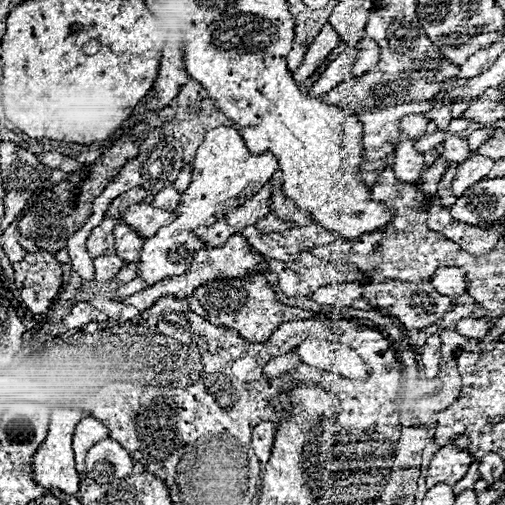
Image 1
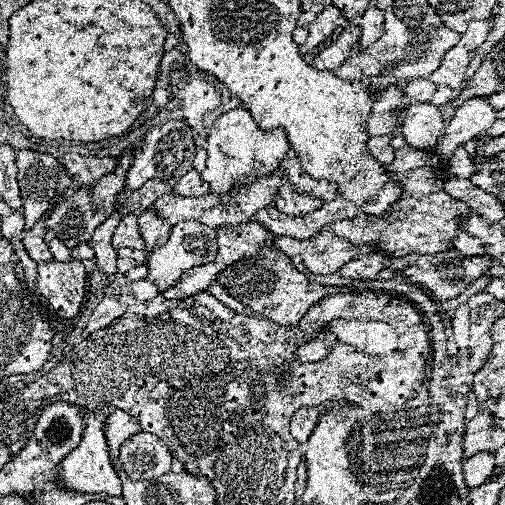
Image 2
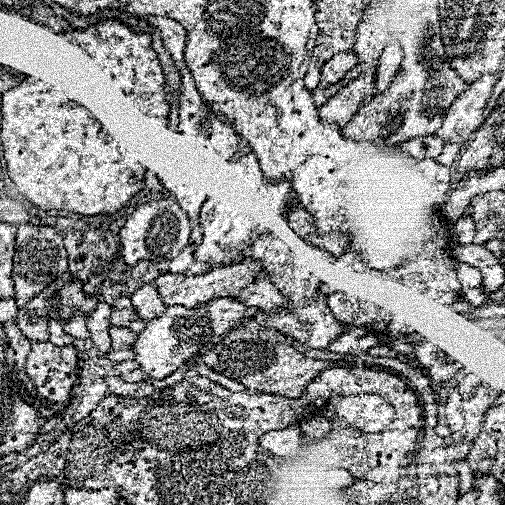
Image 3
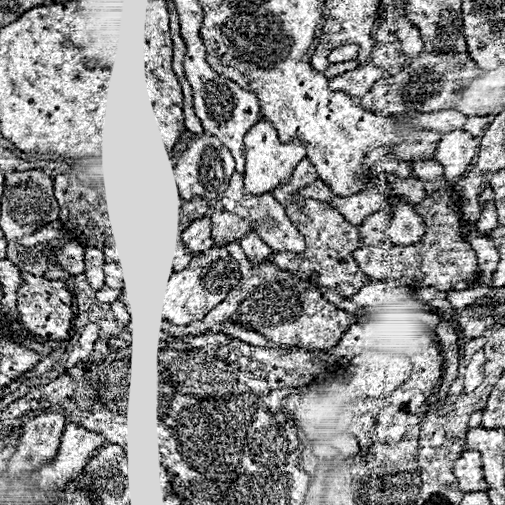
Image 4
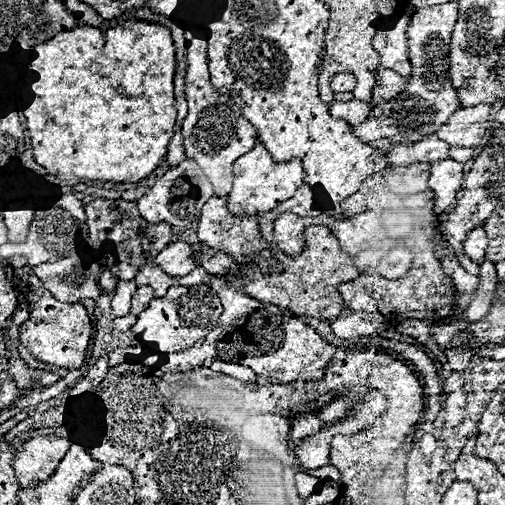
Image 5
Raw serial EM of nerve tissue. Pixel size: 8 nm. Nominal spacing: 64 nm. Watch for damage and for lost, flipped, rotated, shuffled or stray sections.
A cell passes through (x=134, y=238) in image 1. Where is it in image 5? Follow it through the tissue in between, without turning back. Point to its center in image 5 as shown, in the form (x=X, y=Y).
(x=178, y=261)

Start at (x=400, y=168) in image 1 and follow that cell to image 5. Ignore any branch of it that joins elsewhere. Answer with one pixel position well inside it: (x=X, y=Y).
(x=446, y=176)

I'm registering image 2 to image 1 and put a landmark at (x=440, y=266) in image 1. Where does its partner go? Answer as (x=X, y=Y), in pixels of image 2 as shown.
(x=464, y=233)

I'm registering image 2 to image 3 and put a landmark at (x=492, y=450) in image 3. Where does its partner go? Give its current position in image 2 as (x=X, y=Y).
(x=498, y=368)

